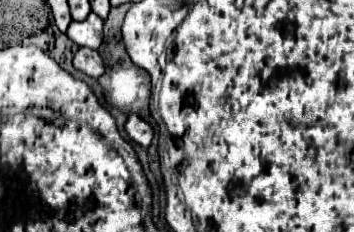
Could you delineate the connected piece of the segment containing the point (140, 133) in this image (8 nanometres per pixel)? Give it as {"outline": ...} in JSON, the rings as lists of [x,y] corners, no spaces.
{"outline":[[[134,114],[128,116],[126,132],[128,132],[128,136],[130,136],[134,142],[138,142],[138,144],[144,146],[144,148],[148,148],[148,146],[152,144],[154,128],[152,128],[146,120],[142,120],[140,116],[134,116]]]}

